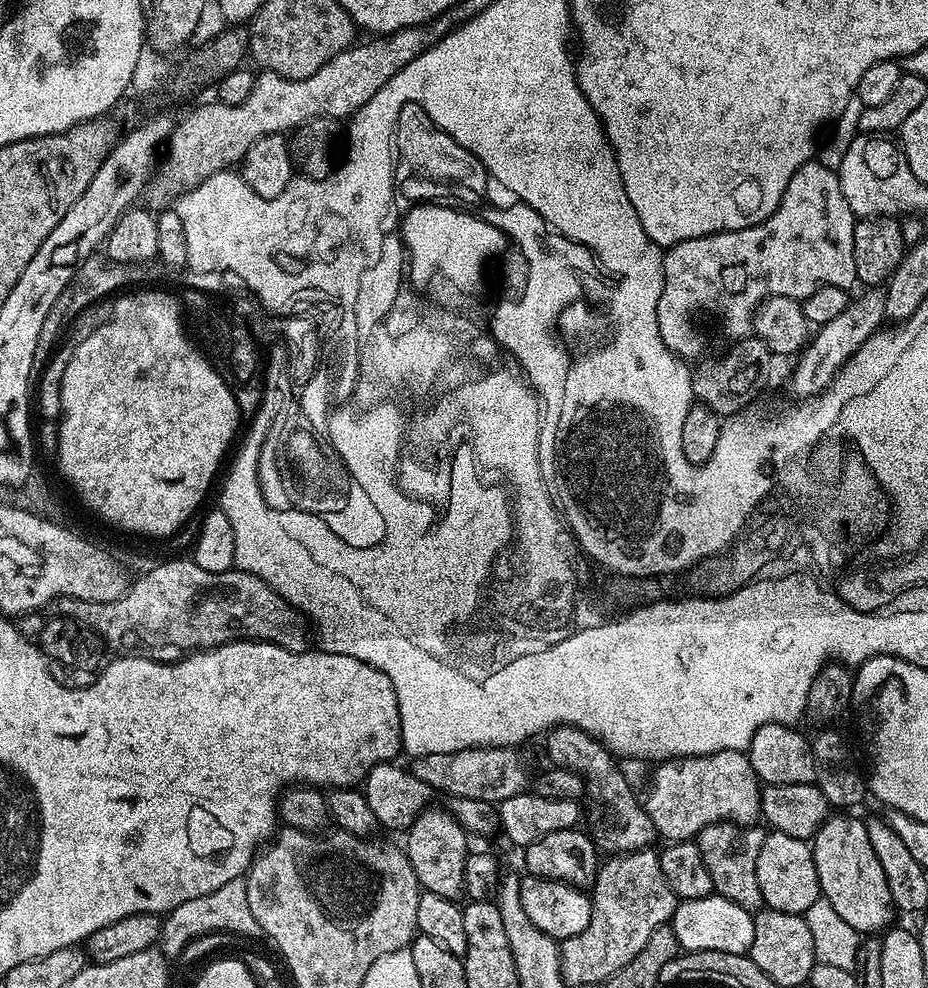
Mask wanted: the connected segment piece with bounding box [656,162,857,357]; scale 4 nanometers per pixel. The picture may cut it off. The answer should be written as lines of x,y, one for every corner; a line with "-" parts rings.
816,163
803,164
797,170
794,178
790,178
790,186
786,186
786,194
782,198
782,202
776,207
774,214
770,214
770,218
766,218
762,223
733,232
715,232
709,236
690,238
686,242
678,242
664,252
664,285
662,286
664,300
658,298
658,314
656,317
658,318
658,330
664,328
664,332
660,336
668,336
668,340
665,342
667,347
672,344
669,350
673,352
675,348
680,348
680,351
676,354
678,357
684,352
696,353
696,344
700,344
700,340
711,341
715,336
747,337
753,331
752,318
756,315
756,307
762,303
766,296
785,296
802,302
822,286
838,286
848,290
851,289
851,284
855,285
857,283
856,271
854,270
854,226
857,217
852,215
850,206
842,194
839,175
833,169
831,172
826,165

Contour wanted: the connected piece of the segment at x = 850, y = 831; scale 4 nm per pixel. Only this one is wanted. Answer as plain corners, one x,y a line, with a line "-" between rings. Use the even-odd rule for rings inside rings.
832,814
824,821
816,835
812,837
812,857
814,866
818,870
820,879
820,894
823,899
834,906
835,912
844,919
849,926
854,926
854,930
861,934
880,934
893,923
892,912
894,905
890,886
886,886
886,874
882,871
882,866
878,863
878,854
874,854
874,846
870,846
870,834
867,823
856,814

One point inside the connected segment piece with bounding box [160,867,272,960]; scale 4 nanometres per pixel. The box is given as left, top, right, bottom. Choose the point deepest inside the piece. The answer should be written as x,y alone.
228,908

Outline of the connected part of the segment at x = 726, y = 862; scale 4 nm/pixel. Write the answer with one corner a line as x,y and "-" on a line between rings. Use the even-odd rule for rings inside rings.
723,820
721,824
702,828
694,840
700,848
702,862
706,862
706,870
710,870
713,893
749,910
759,909
764,904
762,890
758,886
758,854
766,835
765,829
761,828

